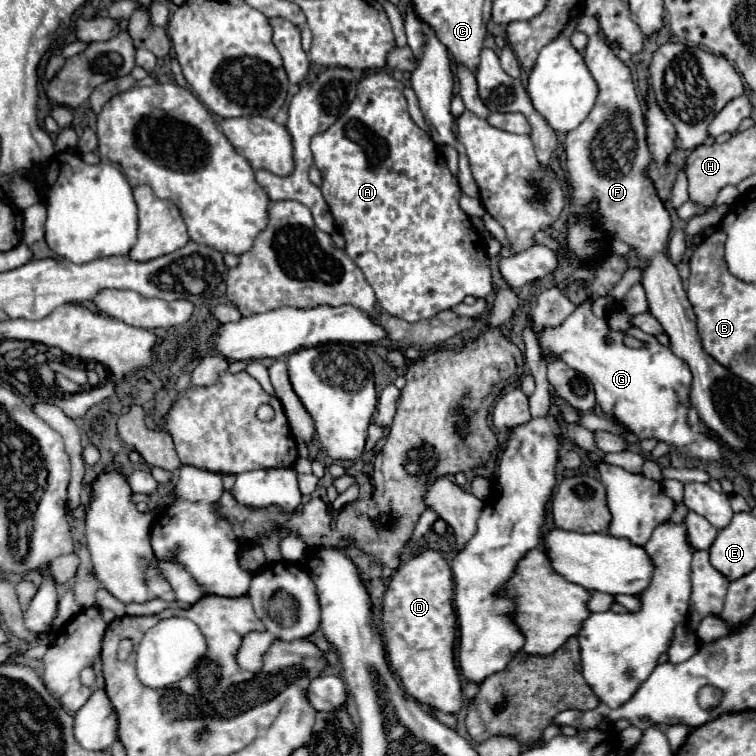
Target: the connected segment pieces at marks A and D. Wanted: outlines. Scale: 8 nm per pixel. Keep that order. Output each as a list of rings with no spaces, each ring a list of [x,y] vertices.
[[[377,72],[377,74],[369,74],[365,76],[359,84],[357,84],[357,96],[351,102],[351,106],[345,110],[345,114],[339,116],[339,120],[335,124],[331,124],[331,128],[327,128],[325,132],[319,132],[311,138],[311,150],[313,150],[313,160],[315,166],[319,168],[321,176],[323,176],[323,184],[321,184],[321,192],[323,198],[335,218],[335,226],[341,232],[341,236],[345,238],[347,246],[345,252],[351,256],[351,260],[361,268],[361,272],[365,274],[365,280],[371,284],[371,288],[375,290],[377,302],[379,306],[397,318],[403,318],[407,322],[417,322],[423,318],[431,318],[441,310],[449,310],[457,304],[463,302],[465,296],[475,296],[475,298],[487,298],[493,292],[493,280],[491,280],[491,266],[489,266],[489,256],[485,254],[485,240],[483,236],[473,228],[469,216],[459,208],[459,198],[461,198],[461,190],[457,184],[457,178],[451,174],[451,170],[447,168],[445,158],[439,154],[435,142],[431,140],[431,136],[421,130],[413,118],[409,116],[407,110],[407,100],[403,96],[403,84],[399,80],[395,80],[393,76],[385,74],[385,72]]]
[[[423,550],[401,564],[391,576],[383,596],[383,644],[389,666],[401,680],[405,692],[417,702],[457,714],[463,706],[461,680],[455,668],[455,626],[453,574],[437,550]]]

